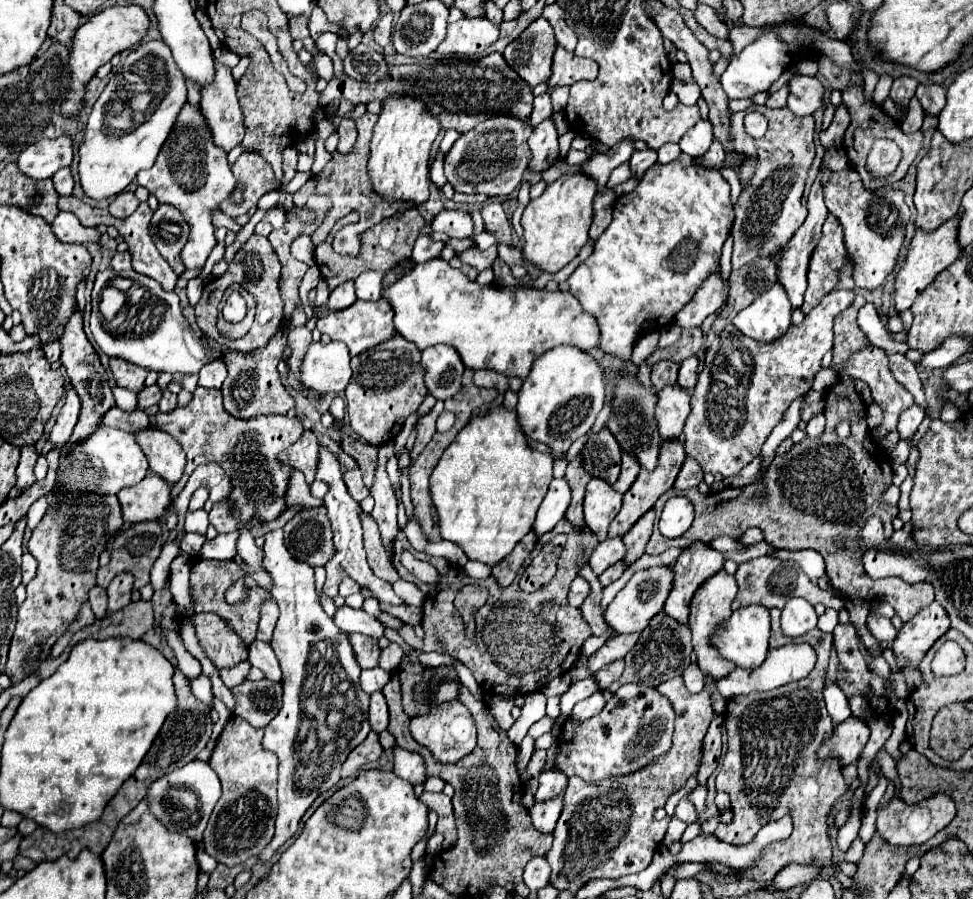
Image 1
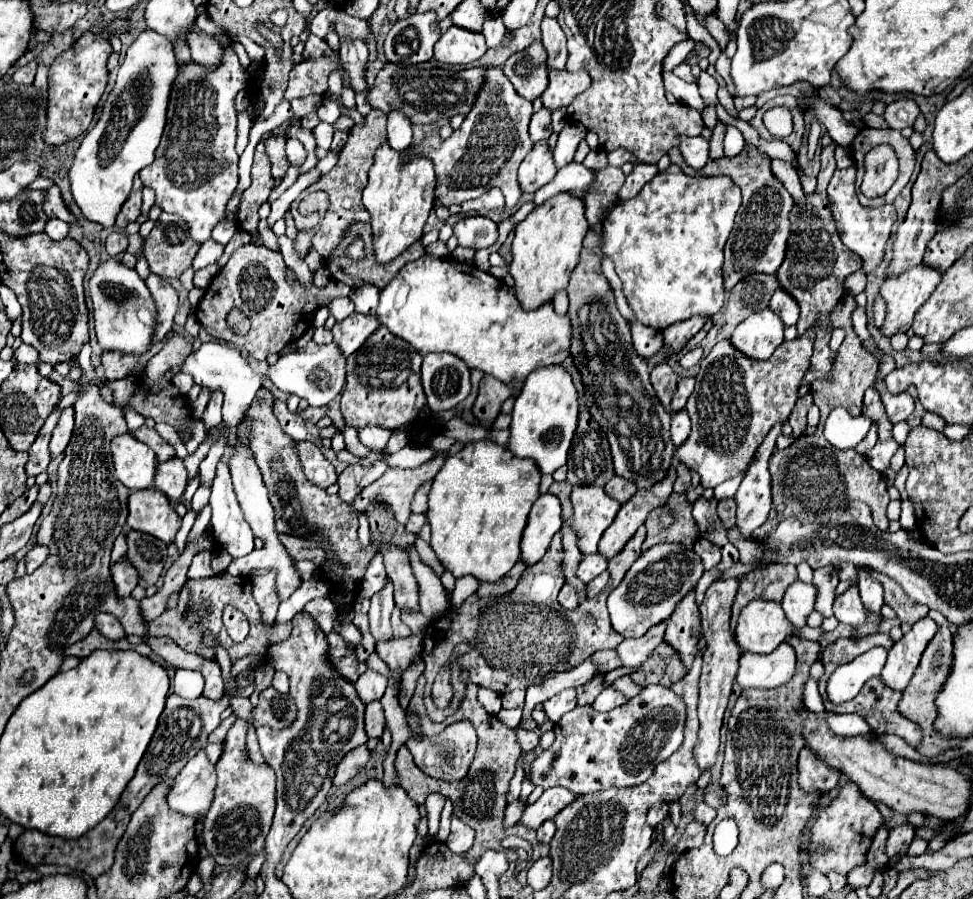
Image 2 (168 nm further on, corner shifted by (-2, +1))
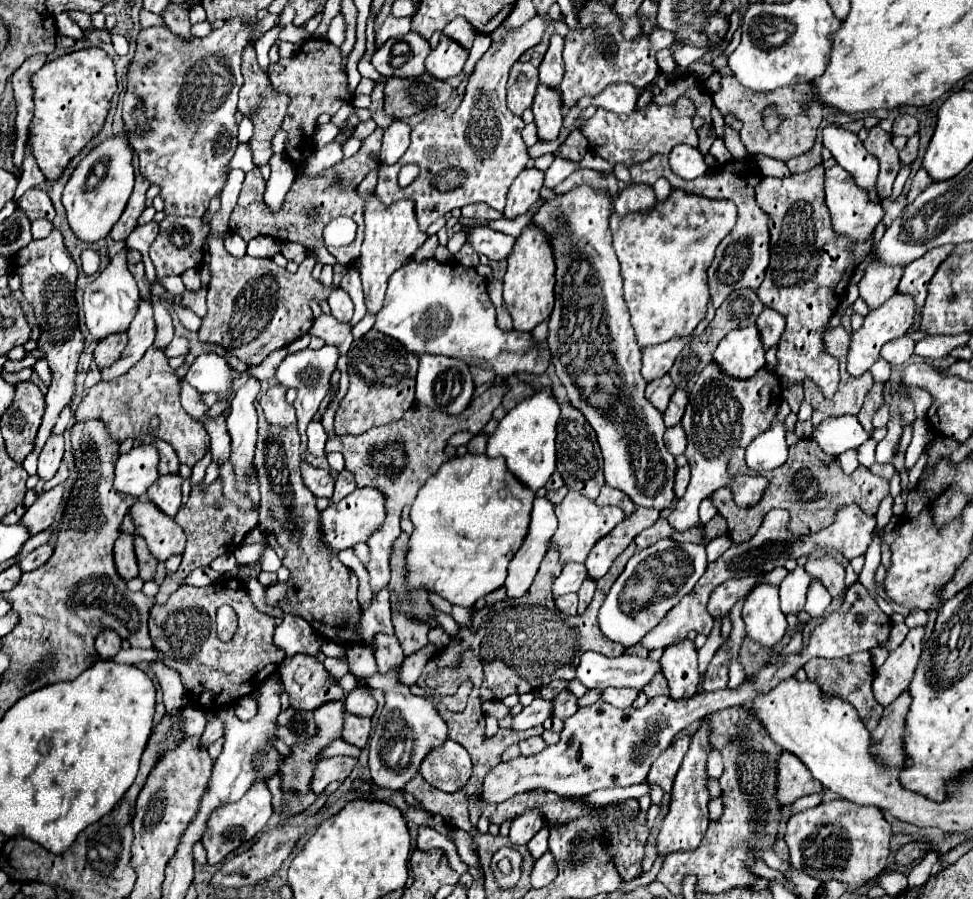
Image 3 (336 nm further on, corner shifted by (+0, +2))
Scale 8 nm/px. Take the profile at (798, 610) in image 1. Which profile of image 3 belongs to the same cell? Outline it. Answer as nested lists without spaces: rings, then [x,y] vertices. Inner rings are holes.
[[[797,566],[779,586],[781,594],[781,610],[785,614],[797,614],[805,606],[805,594],[811,584],[811,576],[803,566]]]

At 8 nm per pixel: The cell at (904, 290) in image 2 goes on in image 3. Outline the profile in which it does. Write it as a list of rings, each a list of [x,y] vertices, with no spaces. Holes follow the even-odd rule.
[[[895,292],[893,298],[889,298],[885,304],[881,304],[879,308],[871,310],[861,326],[861,330],[853,332],[851,336],[851,350],[847,354],[847,372],[851,376],[861,376],[865,370],[869,370],[879,358],[881,358],[881,348],[883,344],[887,344],[889,340],[893,338],[899,338],[903,334],[909,332],[909,328],[913,326],[913,318],[915,318],[915,310],[917,310],[917,304],[915,304],[915,298],[911,294],[905,294],[905,292]]]

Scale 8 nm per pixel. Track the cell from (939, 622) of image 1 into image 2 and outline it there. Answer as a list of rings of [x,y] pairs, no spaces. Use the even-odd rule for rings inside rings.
[[[919,619],[909,633],[905,633],[889,651],[887,663],[881,671],[881,679],[883,683],[893,689],[893,691],[903,691],[909,683],[909,679],[913,677],[919,659],[927,647],[927,643],[931,641],[931,637],[937,633],[939,625],[931,619]]]

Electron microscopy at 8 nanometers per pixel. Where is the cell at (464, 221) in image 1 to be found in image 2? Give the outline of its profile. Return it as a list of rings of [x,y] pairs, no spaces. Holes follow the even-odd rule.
[[[465,217],[453,229],[455,229],[455,237],[459,239],[459,245],[475,251],[493,247],[499,237],[497,223],[493,223],[487,217]]]

